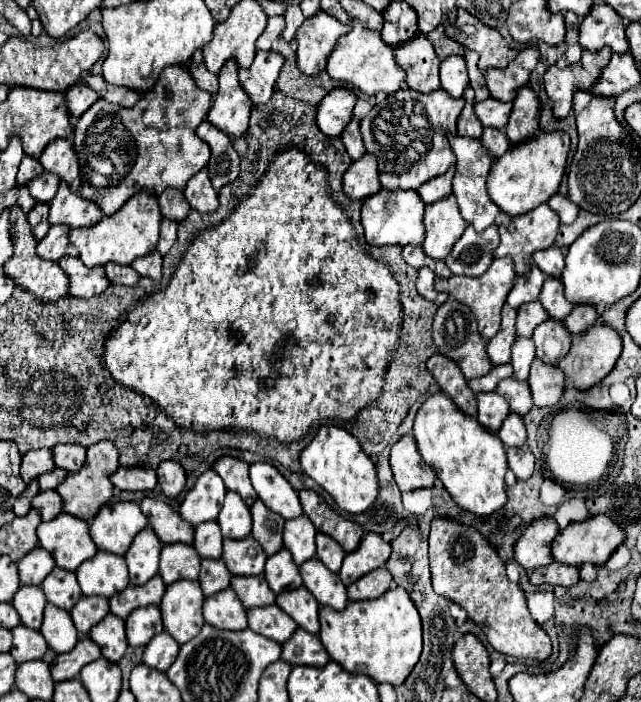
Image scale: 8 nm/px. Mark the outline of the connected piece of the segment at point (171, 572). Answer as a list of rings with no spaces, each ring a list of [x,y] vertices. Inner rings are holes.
[[[168,543],[160,555],[160,577],[166,585],[178,579],[198,579],[200,557],[192,545]]]

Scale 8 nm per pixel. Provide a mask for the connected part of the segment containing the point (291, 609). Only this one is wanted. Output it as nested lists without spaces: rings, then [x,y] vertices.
[[[298,587],[290,593],[280,593],[276,597],[276,605],[288,613],[302,629],[310,633],[318,633],[320,623],[318,623],[318,601],[306,587]]]

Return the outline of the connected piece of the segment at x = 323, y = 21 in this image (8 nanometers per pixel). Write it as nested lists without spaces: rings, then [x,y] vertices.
[[[318,11],[316,15],[308,17],[298,33],[296,33],[296,57],[298,57],[298,67],[304,75],[316,75],[326,69],[328,55],[334,51],[336,41],[350,33],[350,25],[334,21],[328,13]]]

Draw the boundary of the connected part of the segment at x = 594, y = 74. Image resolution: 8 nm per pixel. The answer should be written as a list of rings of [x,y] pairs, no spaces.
[[[584,49],[582,59],[574,65],[564,67],[562,71],[556,65],[550,65],[550,69],[544,73],[544,87],[548,97],[554,101],[554,117],[564,119],[570,113],[572,93],[576,89],[590,91],[600,75],[600,69],[608,65],[610,57],[610,49],[600,49],[598,53],[590,53],[590,49]]]

